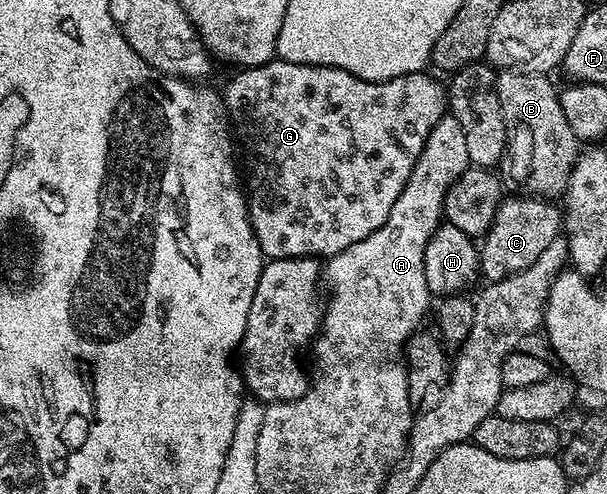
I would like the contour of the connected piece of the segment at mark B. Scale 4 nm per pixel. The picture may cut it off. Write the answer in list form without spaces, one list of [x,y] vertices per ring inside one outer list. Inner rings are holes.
[[[499,71],[495,81],[501,97],[501,113],[510,132],[506,158],[509,163],[511,159],[513,170],[523,171],[526,190],[539,197],[559,197],[566,192],[571,170],[581,150],[579,138],[569,129],[569,121],[565,121],[559,91],[549,80],[547,75]]]

